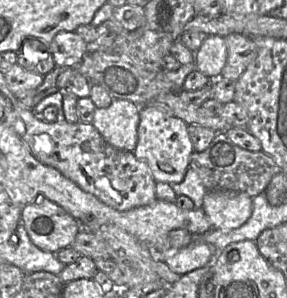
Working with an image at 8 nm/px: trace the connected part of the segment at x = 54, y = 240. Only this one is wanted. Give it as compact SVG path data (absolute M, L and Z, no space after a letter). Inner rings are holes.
M45 198L23 206L21 220L31 242L51 253L70 247L81 230L81 224L72 215Z

